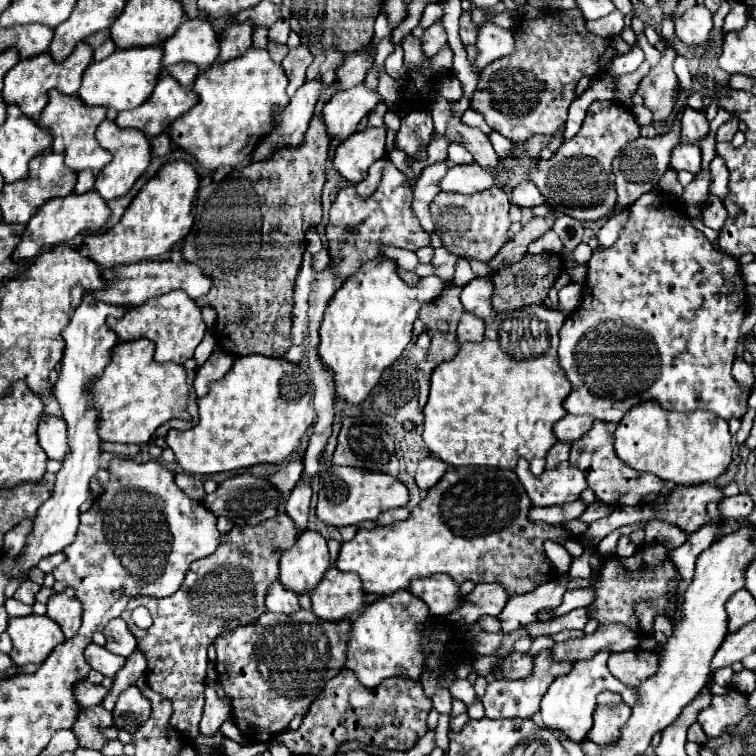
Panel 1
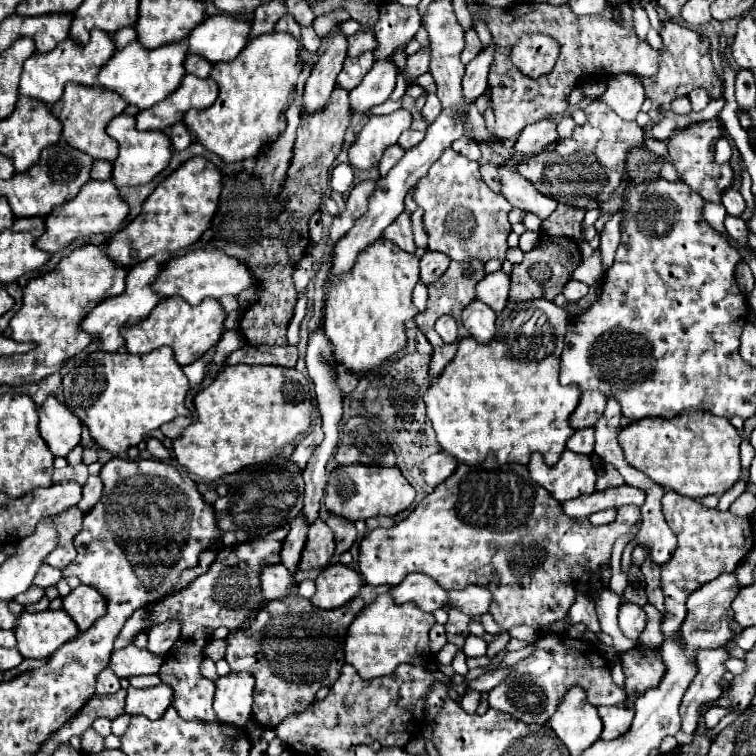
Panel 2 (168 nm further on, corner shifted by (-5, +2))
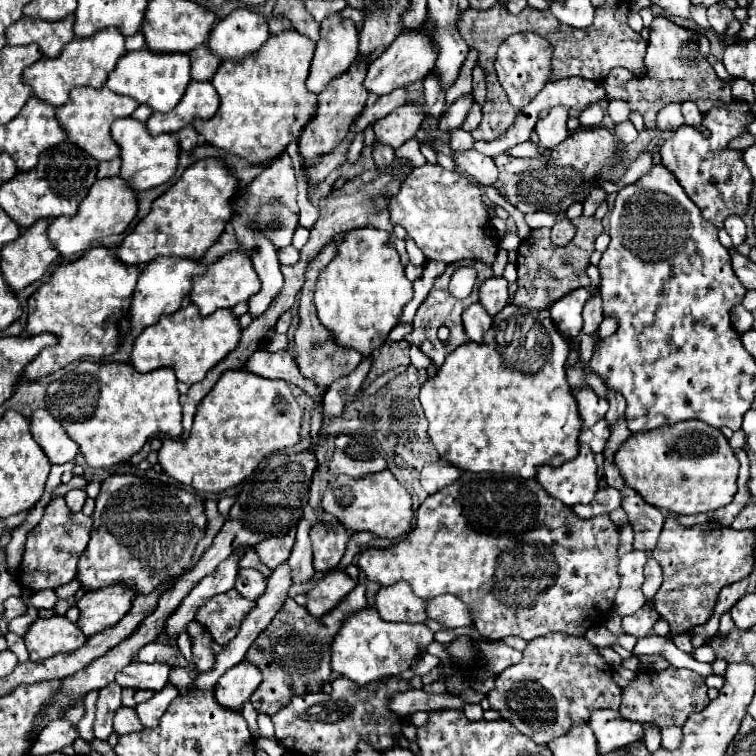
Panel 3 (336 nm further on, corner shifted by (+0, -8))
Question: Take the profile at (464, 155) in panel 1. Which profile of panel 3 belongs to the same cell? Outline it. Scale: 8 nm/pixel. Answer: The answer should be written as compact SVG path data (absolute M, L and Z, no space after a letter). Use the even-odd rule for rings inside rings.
M457 130L457 134L451 134L451 138L449 138L451 152L467 152L467 150L473 150L473 144L475 144L475 140L465 130Z

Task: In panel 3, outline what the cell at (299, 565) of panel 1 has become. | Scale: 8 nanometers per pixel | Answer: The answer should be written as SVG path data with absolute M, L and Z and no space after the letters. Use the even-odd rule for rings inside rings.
M317 522L311 530L311 540L313 540L313 568L317 572L323 572L339 564L341 556L345 554L349 534L341 524L335 524L331 530L327 530Z

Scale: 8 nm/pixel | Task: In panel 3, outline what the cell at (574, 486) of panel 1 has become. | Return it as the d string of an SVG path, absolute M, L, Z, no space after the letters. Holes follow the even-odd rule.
M579 446L579 454L559 468L539 466L535 480L545 492L565 506L589 504L597 494L597 466L589 446Z

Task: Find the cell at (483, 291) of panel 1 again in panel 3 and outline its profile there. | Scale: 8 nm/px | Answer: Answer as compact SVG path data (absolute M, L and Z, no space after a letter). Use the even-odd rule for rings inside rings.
M493 276L485 280L479 288L479 304L487 310L489 316L495 316L503 306L509 302L509 292L507 292L507 280L501 276Z

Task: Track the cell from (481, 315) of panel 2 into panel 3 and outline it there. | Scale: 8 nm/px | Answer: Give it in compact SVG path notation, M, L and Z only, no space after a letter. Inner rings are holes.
M473 304L463 314L463 326L465 326L465 334L473 342L481 342L483 334L491 328L491 316L483 310L481 304Z

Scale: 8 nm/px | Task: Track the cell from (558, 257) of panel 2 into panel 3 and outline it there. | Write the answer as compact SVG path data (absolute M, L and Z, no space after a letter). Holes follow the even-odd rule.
M595 218L583 220L583 226L577 226L577 236L563 248L553 246L549 236L535 236L535 230L525 238L519 246L517 256L517 292L511 298L511 304L525 306L531 310L543 310L553 306L559 298L569 294L577 288L589 288L591 280L585 274L585 268L589 264L589 256L593 254L595 238L603 232L603 224ZM591 226L591 228L585 228ZM595 226L595 228L593 228ZM575 244L575 246L573 246Z

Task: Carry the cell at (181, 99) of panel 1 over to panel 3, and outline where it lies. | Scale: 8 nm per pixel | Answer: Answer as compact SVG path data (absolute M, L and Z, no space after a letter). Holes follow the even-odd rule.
M189 82L181 102L169 110L169 114L151 114L147 120L147 130L151 136L175 134L189 126L195 118L209 120L219 106L219 96L211 82Z

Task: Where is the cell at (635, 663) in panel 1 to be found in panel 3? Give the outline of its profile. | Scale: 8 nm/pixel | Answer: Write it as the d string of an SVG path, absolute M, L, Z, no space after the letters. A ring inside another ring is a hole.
M669 666L661 672L637 672L637 676L621 690L623 702L619 712L635 722L651 722L659 728L667 726L683 726L683 722L689 718L691 712L699 712L709 704L707 696L707 684L705 678L697 672L691 672L687 668L675 668Z

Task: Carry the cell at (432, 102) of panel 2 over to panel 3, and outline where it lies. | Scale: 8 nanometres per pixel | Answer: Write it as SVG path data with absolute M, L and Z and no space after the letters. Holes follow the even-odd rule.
M431 74L425 78L425 112L433 118L439 118L443 108L445 108L445 96L441 94L441 90L437 90L437 80L431 78Z

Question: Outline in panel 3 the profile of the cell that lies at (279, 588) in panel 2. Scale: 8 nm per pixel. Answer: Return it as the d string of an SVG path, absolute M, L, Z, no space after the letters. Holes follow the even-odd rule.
M239 570L235 590L249 600L259 600L267 588L267 580L259 570Z

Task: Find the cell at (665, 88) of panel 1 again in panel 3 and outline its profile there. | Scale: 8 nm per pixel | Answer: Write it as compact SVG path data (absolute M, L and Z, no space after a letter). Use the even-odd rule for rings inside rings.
M663 16L653 18L653 24L649 28L649 46L645 54L645 66L647 76L637 78L631 76L627 70L611 70L609 76L603 80L607 98L621 98L631 104L631 110L637 110L645 118L645 128L653 130L657 114L663 106L669 102L685 102L693 100L701 114L707 114L711 108L717 106L729 106L733 102L731 96L731 84L727 80L719 80L711 64L707 62L709 56L709 40L703 34L695 34L687 28L675 26Z

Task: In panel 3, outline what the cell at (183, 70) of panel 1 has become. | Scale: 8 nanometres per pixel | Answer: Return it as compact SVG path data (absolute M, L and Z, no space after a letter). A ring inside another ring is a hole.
M205 44L191 50L189 56L191 56L191 78L199 82L211 80L215 70L219 68L219 62L213 58L213 54L209 54L209 50L205 50Z

